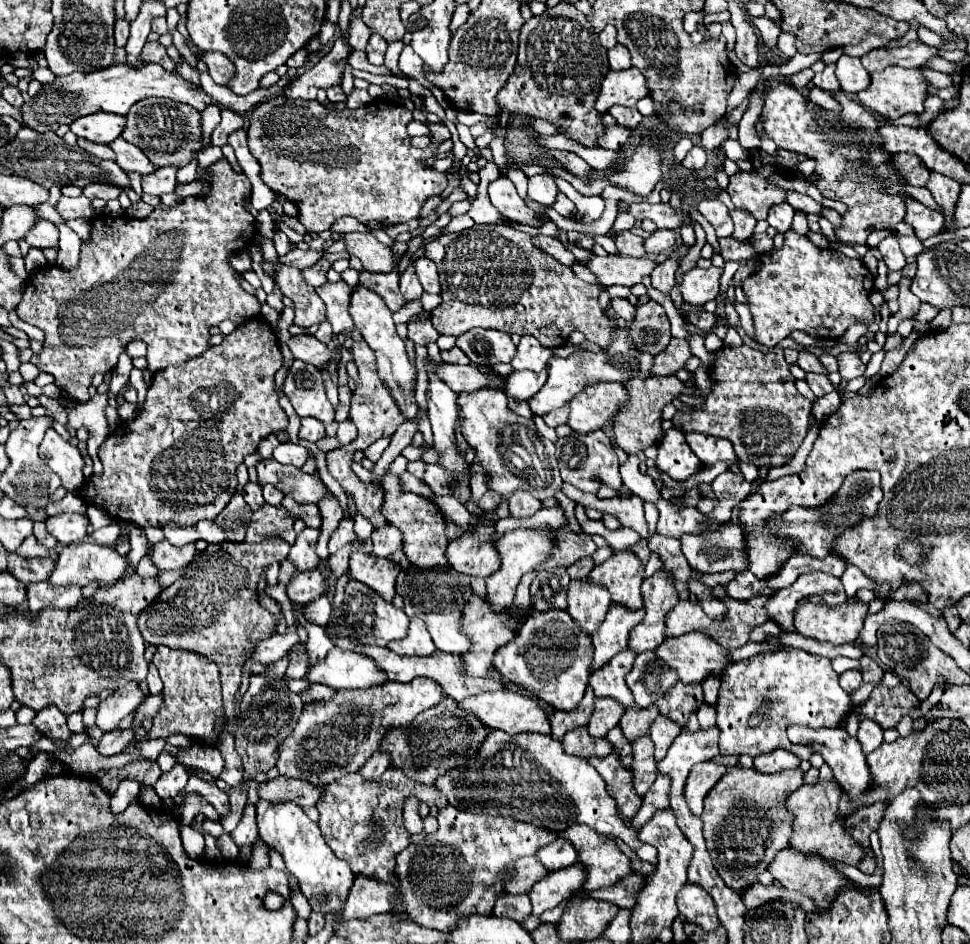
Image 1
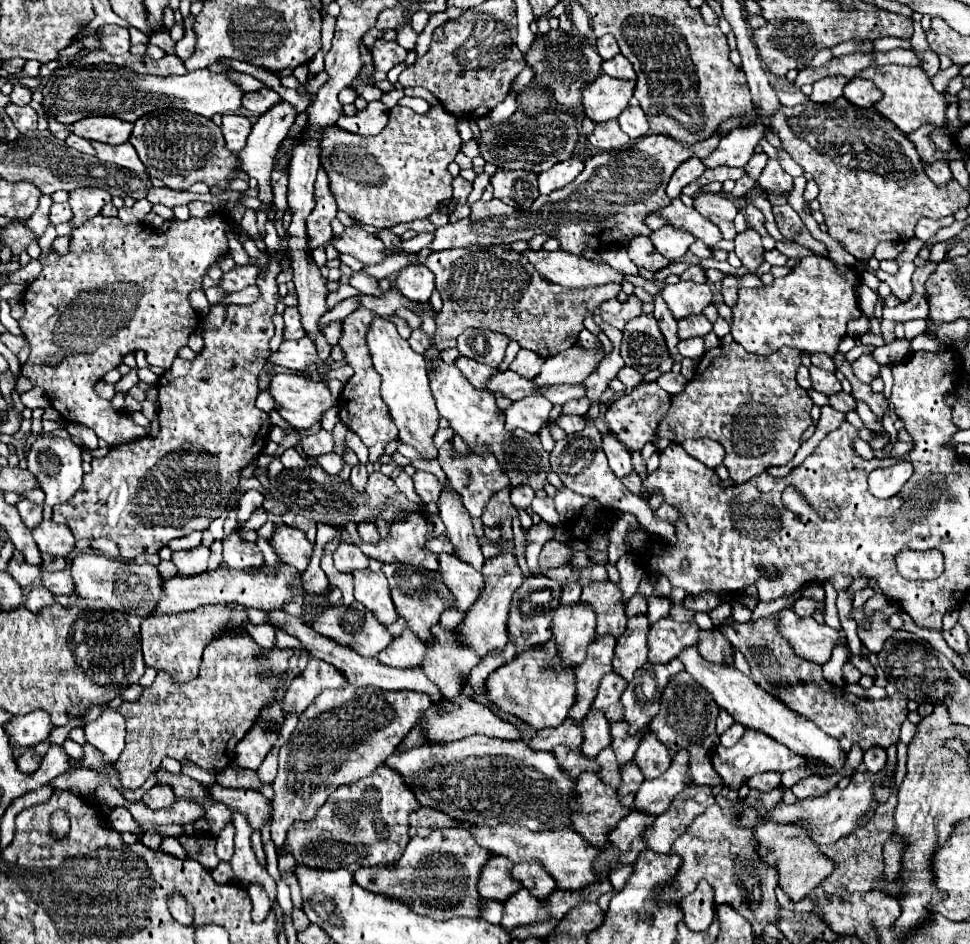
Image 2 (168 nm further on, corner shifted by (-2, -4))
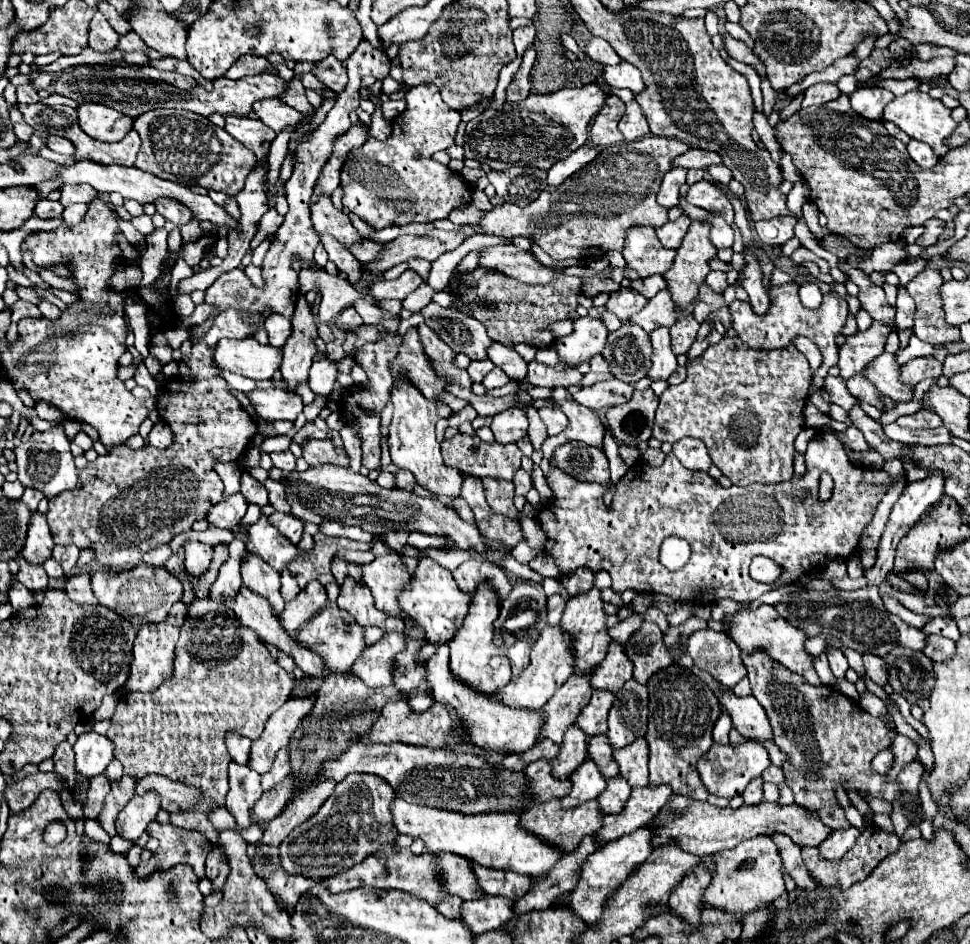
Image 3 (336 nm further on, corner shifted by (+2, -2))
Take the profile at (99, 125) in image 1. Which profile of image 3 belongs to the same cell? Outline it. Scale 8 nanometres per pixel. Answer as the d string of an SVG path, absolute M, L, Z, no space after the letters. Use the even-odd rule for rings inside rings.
M100 103L82 105L78 109L78 121L80 129L86 135L90 135L96 141L108 141L108 143L122 141L132 129L132 119Z

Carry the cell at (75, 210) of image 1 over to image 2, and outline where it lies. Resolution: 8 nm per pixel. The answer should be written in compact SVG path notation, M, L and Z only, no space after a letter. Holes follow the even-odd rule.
M52 203L50 207L50 223L58 225L58 223L66 223L72 219L72 211L68 207L68 203Z

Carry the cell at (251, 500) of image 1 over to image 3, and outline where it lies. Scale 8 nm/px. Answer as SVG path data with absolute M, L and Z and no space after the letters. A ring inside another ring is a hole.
M234 493L230 497L222 497L210 511L208 511L208 523L222 529L232 529L240 523L240 519L246 515L248 501L242 493Z

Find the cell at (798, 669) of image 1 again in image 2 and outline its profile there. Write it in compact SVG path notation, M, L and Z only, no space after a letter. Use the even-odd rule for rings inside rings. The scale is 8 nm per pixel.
M746 731L744 737L730 749L716 747L710 755L714 771L720 775L722 785L738 791L752 775L756 773L766 773L766 771L786 771L786 769L796 769L800 765L806 765L806 761L798 755L792 755L792 751L780 747L780 743L768 739L768 735L760 735L760 731Z

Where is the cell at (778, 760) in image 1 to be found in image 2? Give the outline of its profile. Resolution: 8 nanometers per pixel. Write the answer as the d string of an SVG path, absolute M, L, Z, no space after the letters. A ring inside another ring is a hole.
M764 773L764 775L754 775L750 781L748 781L748 787L750 789L756 789L756 791L772 791L776 787L780 787L780 773Z

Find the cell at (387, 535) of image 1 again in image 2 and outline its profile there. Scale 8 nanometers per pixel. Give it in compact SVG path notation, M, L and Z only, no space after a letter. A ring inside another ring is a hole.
M360 523L358 525L358 533L368 543L378 543L380 541L380 533L378 533L376 523Z

